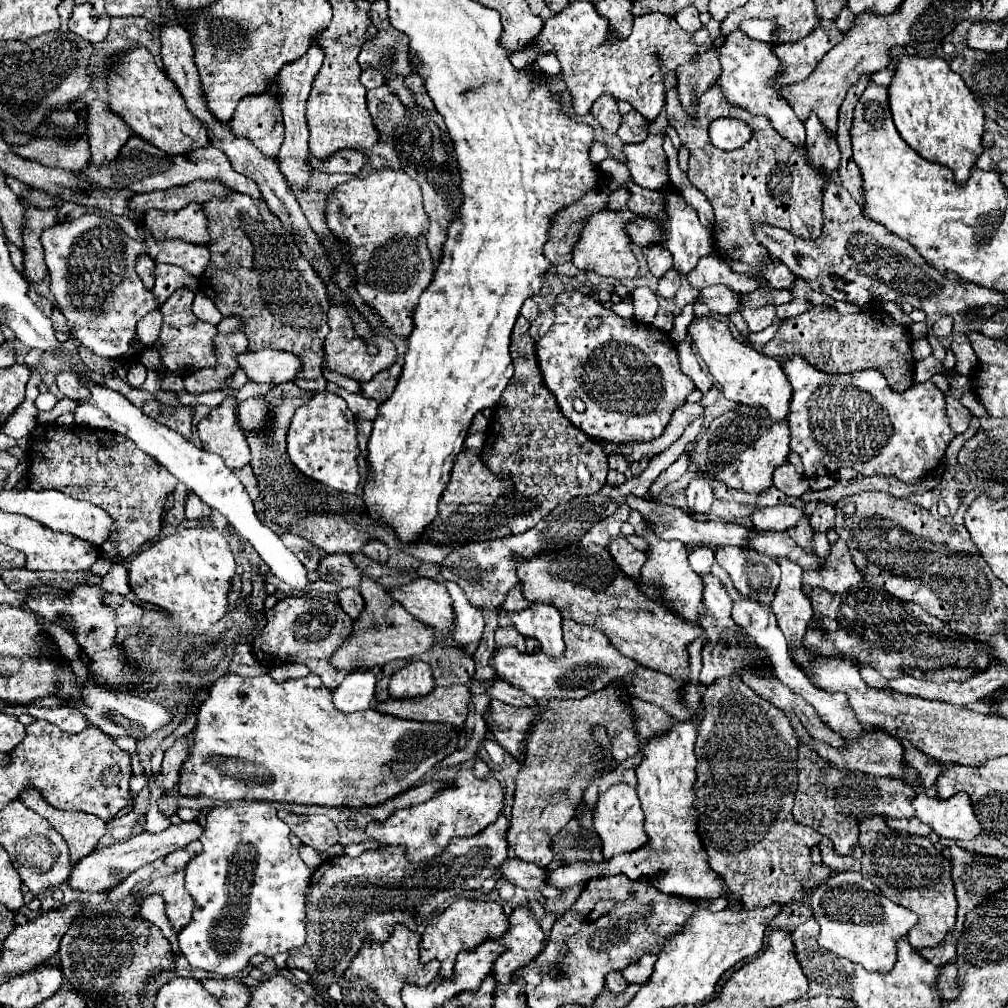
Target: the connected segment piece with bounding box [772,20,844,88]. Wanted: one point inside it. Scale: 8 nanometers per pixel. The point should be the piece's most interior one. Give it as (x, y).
(799, 58)

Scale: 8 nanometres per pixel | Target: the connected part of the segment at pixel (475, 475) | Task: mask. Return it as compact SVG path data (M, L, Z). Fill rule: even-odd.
M462 450L456 456L450 482L442 494L442 502L452 504L492 504L500 498L506 498L514 486L508 478L498 480L480 460L478 452Z

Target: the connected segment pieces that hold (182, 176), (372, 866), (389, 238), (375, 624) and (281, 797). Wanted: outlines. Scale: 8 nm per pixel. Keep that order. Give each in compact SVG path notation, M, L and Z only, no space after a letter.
M130 136L130 140L122 146L118 158L110 162L108 166L96 166L88 164L80 174L88 178L88 188L102 188L102 190L130 190L134 194L142 192L154 192L154 190L168 190L174 186L190 184L194 180L218 180L232 192L242 192L252 198L260 198L260 190L254 180L238 174L232 170L230 160L226 154L214 146L198 148L190 152L188 158L184 156L170 156L158 148L154 148L150 142L146 142L140 136Z
M500 816L498 822L482 830L482 834L476 834L474 838L454 838L442 856L430 858L426 862L410 862L402 846L384 846L378 850L368 850L356 858L350 856L328 858L310 878L310 898L306 906L306 920L310 922L306 924L306 932L308 932L306 942L304 946L290 950L286 964L290 968L300 968L306 974L310 974L312 978L310 986L322 994L328 990L330 984L342 978L344 970L356 958L364 942L368 940L386 942L396 924L402 924L408 930L418 930L418 926L428 922L432 914L442 904L446 904L448 898L460 896L460 892L464 890L474 890L480 894L492 892L502 876L500 866L504 860L508 860L506 830L508 830L508 820Z
M392 168L374 172L368 178L354 176L328 194L326 222L350 246L350 262L356 268L356 290L362 302L380 316L386 328L406 342L414 328L412 316L418 296L432 282L434 274L434 262L426 246L426 226L430 226L430 220L422 206L418 182L404 170Z
M362 574L360 594L364 598L364 610L354 622L354 636L332 656L334 658L332 664L336 668L352 670L358 666L364 666L364 668L384 666L386 662L396 658L414 658L432 646L436 632L430 626L424 626L422 622L418 622L412 614L408 614L404 606L396 602L388 594L388 590L382 588L374 578Z
M226 674L224 678L218 678L210 690L208 700L198 710L198 724L194 728L194 744L192 754L186 760L182 772L180 772L180 790L182 796L194 796L202 794L214 800L230 802L230 800L264 800L264 802L286 802L286 804L314 804L314 806L334 806L334 808L360 808L360 806L378 806L400 792L406 792L414 786L418 786L426 772L440 762L444 756L452 754L458 748L460 732L450 724L432 724L432 722L416 722L416 720L402 720L396 716L378 714L374 708L354 712L354 714L340 714L332 704L332 692L322 684L322 680L314 674L308 674L306 678L298 680L286 680L282 684L276 684L268 674L260 678L240 678L236 674Z

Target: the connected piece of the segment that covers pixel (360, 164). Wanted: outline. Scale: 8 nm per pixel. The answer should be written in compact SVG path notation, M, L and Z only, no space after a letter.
M338 150L338 154L332 154L332 158L326 158L326 162L318 162L318 158L312 158L308 154L310 166L320 172L344 172L344 174L360 174L360 170L368 164L368 158L360 150Z

